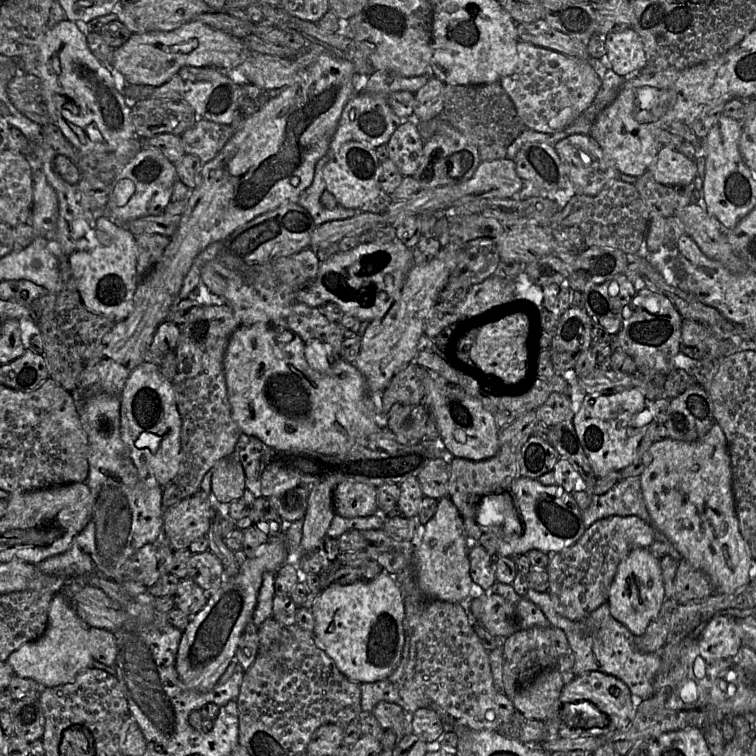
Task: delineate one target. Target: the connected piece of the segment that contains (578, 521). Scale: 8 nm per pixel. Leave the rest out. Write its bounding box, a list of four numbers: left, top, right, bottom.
[491,476,587,557]

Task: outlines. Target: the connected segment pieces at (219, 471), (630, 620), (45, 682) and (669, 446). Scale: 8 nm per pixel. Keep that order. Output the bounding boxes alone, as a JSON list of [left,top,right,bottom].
[[211,455,246,503],[608,548,666,636],[7,593,94,688],[640,423,754,594]]

